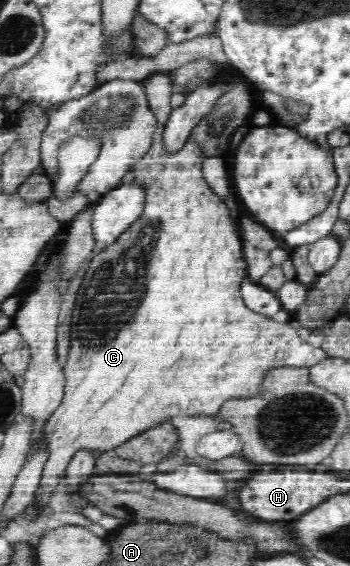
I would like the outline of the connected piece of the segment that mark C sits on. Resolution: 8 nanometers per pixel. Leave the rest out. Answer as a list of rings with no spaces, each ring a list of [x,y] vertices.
[[[156,72],[146,79],[143,79],[144,90],[148,97],[148,104],[158,121],[152,141],[152,146],[148,148],[148,152],[144,154],[134,168],[134,179],[136,183],[144,184],[147,188],[146,206],[142,216],[136,219],[128,226],[128,231],[125,231],[117,240],[116,243],[110,244],[104,251],[100,251],[91,258],[89,267],[85,272],[83,282],[79,291],[74,306],[74,312],[71,320],[71,345],[69,353],[63,367],[65,376],[64,394],[58,408],[51,414],[46,422],[46,443],[48,443],[48,461],[46,461],[43,478],[40,481],[39,489],[35,492],[35,497],[28,508],[24,509],[20,518],[29,518],[34,522],[40,515],[38,512],[44,506],[48,506],[52,492],[57,489],[64,479],[64,474],[68,464],[72,458],[81,450],[92,450],[92,453],[102,454],[111,452],[120,446],[122,442],[128,442],[133,435],[140,434],[148,427],[159,425],[162,421],[170,421],[174,416],[198,416],[204,414],[209,416],[216,414],[220,410],[222,404],[230,398],[249,398],[250,395],[257,393],[260,387],[261,380],[268,371],[273,367],[280,366],[300,366],[309,368],[317,362],[322,362],[329,357],[327,351],[321,348],[314,348],[306,341],[300,339],[298,329],[294,329],[289,323],[278,323],[272,320],[272,317],[266,317],[258,314],[255,311],[248,310],[242,302],[242,294],[240,294],[240,284],[246,278],[246,262],[242,260],[242,240],[230,220],[228,208],[224,202],[220,202],[220,198],[208,188],[208,184],[204,182],[202,173],[202,163],[206,158],[201,148],[192,140],[185,142],[185,145],[176,152],[176,154],[167,154],[163,146],[161,146],[161,135],[164,132],[166,120],[169,118],[172,110],[171,96],[172,85],[171,77],[168,72]]]

